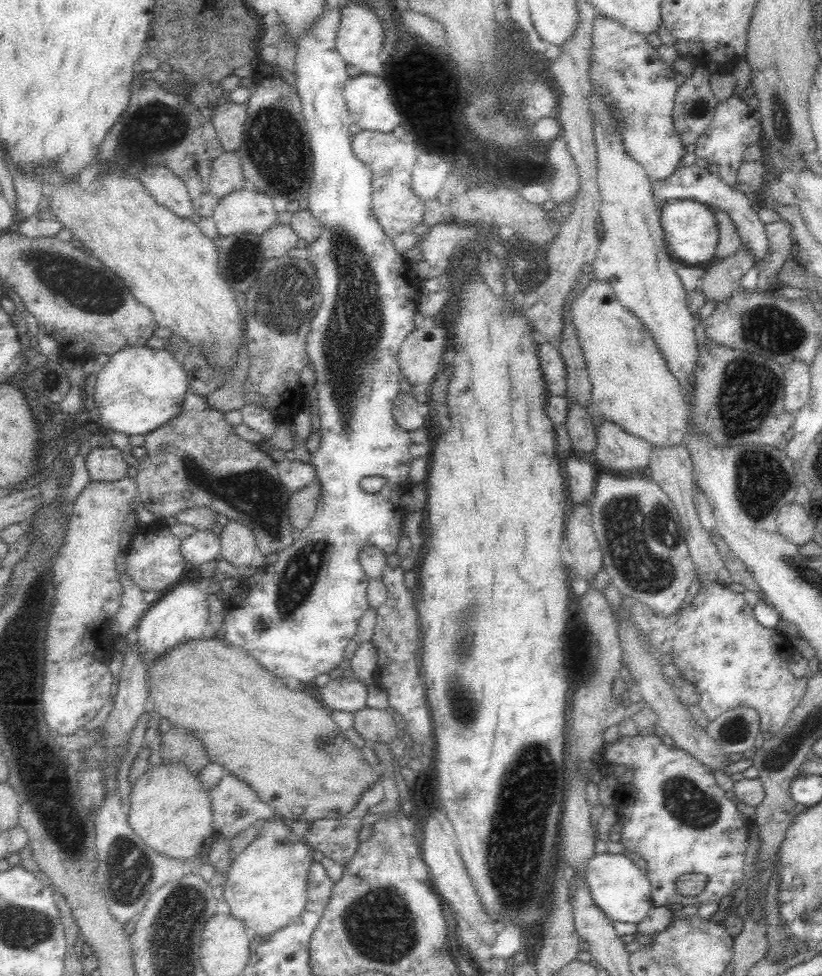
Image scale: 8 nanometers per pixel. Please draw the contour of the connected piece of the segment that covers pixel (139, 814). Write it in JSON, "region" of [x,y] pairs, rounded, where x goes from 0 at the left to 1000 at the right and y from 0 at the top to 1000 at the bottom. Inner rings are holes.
{"region":[[[224,782],[193,783],[182,786],[168,796],[157,816],[158,825],[153,830],[156,846],[165,853],[182,870],[202,878],[217,882],[230,882],[242,875],[251,873],[259,863],[258,859],[263,851],[258,846],[258,829],[255,829],[255,817],[246,806],[241,795],[234,794]]]}

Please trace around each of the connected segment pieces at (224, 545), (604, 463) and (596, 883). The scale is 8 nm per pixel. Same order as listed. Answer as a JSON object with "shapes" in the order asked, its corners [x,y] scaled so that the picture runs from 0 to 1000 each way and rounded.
{"shapes":[[[[277,534],[270,541],[268,572],[277,575],[287,583],[322,579],[322,570],[315,563],[309,546],[292,534]]],[[[731,427],[730,431],[723,461],[727,475],[749,486],[786,486],[793,460],[788,452],[762,444],[745,431],[731,430]]],[[[755,871],[720,877],[708,893],[708,899],[713,909],[718,911],[723,926],[746,944],[774,947],[783,943],[794,929],[790,900],[781,895],[769,880],[758,876]]]]}

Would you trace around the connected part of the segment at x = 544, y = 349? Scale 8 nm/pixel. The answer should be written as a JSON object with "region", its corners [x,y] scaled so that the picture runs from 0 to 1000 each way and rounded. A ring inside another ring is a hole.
{"region":[[[670,350],[657,352],[653,364],[664,398],[672,404],[686,407],[690,404],[690,382],[678,355]]]}

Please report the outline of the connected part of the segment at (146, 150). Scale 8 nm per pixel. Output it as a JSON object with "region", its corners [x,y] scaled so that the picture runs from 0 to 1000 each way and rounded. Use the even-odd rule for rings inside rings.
{"region":[[[169,74],[164,77],[158,109],[145,125],[136,129],[117,158],[114,170],[107,174],[114,174],[114,180],[120,181],[133,177],[136,172],[146,172],[153,179],[169,183],[178,172],[204,172],[226,190],[241,221],[259,223],[266,204],[254,195],[254,178],[257,166],[273,156],[260,129],[232,101],[209,91],[197,92],[191,85],[187,80],[172,81]]]}

